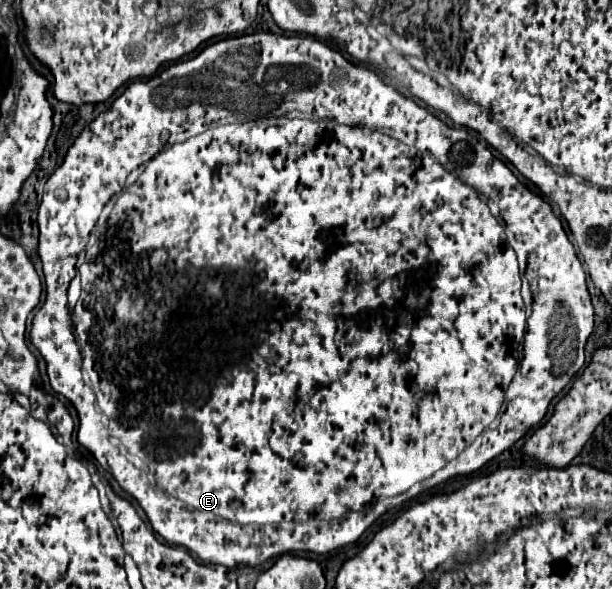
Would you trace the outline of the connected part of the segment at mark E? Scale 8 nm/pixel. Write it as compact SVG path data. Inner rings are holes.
M255 33L255 35L237 35L237 37L227 37L227 39L219 39L219 41L215 41L215 43L211 43L211 45L207 45L207 47L203 47L203 49L201 49L201 51L199 51L199 53L197 53L197 55L195 55L195 57L193 57L193 59L185 59L185 61L177 61L177 63L171 63L171 65L169 65L169 67L165 67L165 69L163 69L163 71L161 71L161 73L159 73L159 75L155 75L155 77L149 77L149 79L145 79L145 81L135 81L135 83L131 83L131 85L129 85L129 87L127 87L127 89L125 89L125 93L123 93L123 95L121 95L121 97L119 97L119 99L115 99L115 103L113 103L113 105L111 105L111 107L109 107L109 109L107 109L107 111L105 111L105 113L101 113L101 115L99 115L99 117L97 117L97 119L95 119L95 121L91 121L91 123L89 123L89 125L87 125L87 127L85 127L85 129L83 129L83 131L81 131L81 135L79 135L79 137L77 137L77 139L75 139L75 143L73 143L73 145L71 145L71 147L69 147L69 151L67 151L67 155L65 155L65 161L63 161L63 165L61 165L61 167L59 167L59 169L57 169L57 171L55 171L55 173L53 173L53 175L51 175L51 177L49 177L49 181L47 181L47 185L45 185L45 193L43 193L43 201L41 201L41 205L39 205L39 217L37 217L37 225L39 225L39 231L41 231L41 235L39 235L39 257L41 257L41 263L43 263L43 275L45 275L45 285L47 285L47 295L45 295L45 303L43 303L43 305L41 305L41 309L39 309L39 311L37 311L37 315L35 315L35 319L33 319L33 325L31 325L31 333L29 333L29 335L31 335L31 343L33 343L33 345L35 345L35 347L37 347L37 351L39 351L39 353L41 353L41 355L43 355L43 359L45 359L45 363L47 363L47 375L49 375L49 383L51 383L51 387L53 387L53 391L57 391L57 393L59 393L59 395L63 395L63 397L65 397L65 399L69 399L69 401L71 401L71 403L73 403L73 407L75 407L75 409L77 409L77 413L79 413L79 431L77 431L77 441L79 441L79 443L81 443L81 445L83 445L83 447L87 447L87 449L89 449L89 451L91 451L91 453L93 453L93 457L95 457L95 459L97 459L97 461L99 461L99 465L101 465L101 467L103 467L103 469L105 469L105 471L109 471L109 473L111 473L111 475L113 475L113 477L115 477L115 479L117 479L117 483L119 483L119 485L121 485L121 489L123 489L123 491L127 491L127 493L129 493L129 495L131 495L131 497L135 497L135 499L137 499L137 501L139 501L139 505L141 505L141 509L143 509L143 511L145 511L145 515L147 515L147 519L149 519L149 523L151 523L151 525L153 525L153 529L155 529L155 531L157 531L157 533L159 533L159 535L161 535L161 537L163 537L163 539L165 539L165 541L167 541L167 543L175 543L175 545L185 545L185 547L187 547L187 549L189 549L189 551L193 551L193 553L197 553L197 557L199 557L199 559L201 559L201 561L209 561L209 563L215 563L215 565L225 565L225 567L237 567L237 565L259 565L259 563L263 563L263 561L267 561L267 559L269 559L269 557L279 557L279 555L285 555L285 553L293 553L293 551L313 551L313 553L327 553L327 551L331 551L331 549L337 549L337 547L343 547L343 545L347 545L347 543L353 543L353 541L357 541L357 539L359 539L359 537L361 537L361 535L363 535L363 533L364 533L364 531L365 531L365 529L367 529L367 527L369 527L369 525L371 525L371 523L373 523L373 521L377 521L377 519L379 519L379 517L381 517L381 516L382 516L382 515L383 515L383 514L384 514L384 513L385 513L385 512L387 512L387 511L388 511L388 510L389 510L389 509L391 509L391 508L393 508L393 507L394 507L394 506L396 506L396 505L401 505L401 502L403 502L403 503L404 503L404 502L405 502L405 501L407 501L407 500L408 500L408 499L413 499L413 498L414 498L414 497L416 497L416 496L418 496L418 495L419 495L419 494L420 494L420 493L422 493L422 492L423 492L423 490L424 490L424 491L426 491L426 490L428 490L428 489L430 489L430 488L432 488L432 487L434 487L434 486L436 486L436 485L438 485L438 484L440 484L440 483L442 483L442 482L446 482L446 481L447 481L447 480L449 480L449 479L450 479L450 478L452 478L452 477L455 477L455 476L457 476L457 475L467 475L467 474L471 474L471 473L473 473L473 471L477 471L477 470L478 470L478 469L480 469L480 468L481 468L481 467L482 467L482 466L483 466L483 465L484 465L484 464L486 464L486 463L487 463L487 462L489 462L489 461L490 461L490 460L492 460L492 459L493 459L493 458L494 458L494 457L496 457L496 456L498 456L498 455L500 455L500 454L501 454L501 453L502 453L502 452L504 452L504 451L505 451L505 449L509 449L509 447L511 447L511 445L513 445L513 443L515 443L515 441L519 441L519 439L521 439L521 437L523 437L523 435L525 435L525 433L527 433L527 431L529 431L529 429L531 429L531 427L535 427L535 425L537 425L537 423L539 423L539 421L541 421L541 419L543 419L543 417L545 417L545 413L547 413L547 407L549 407L549 403L551 403L551 401L553 401L553 397L557 397L557 395L559 395L559 393L561 393L561 389L563 389L563 387L565 387L565 385L567 385L567 383L569 383L569 381L571 381L571 377L573 377L573 375L575 375L575 373L577 373L577 371L579 371L579 369L581 369L581 367L583 367L583 365L585 365L585 343L587 343L587 339L589 339L589 335L591 335L591 331L593 331L593 328L594 328L594 307L593 307L593 305L591 305L591 297L589 297L589 291L587 291L587 285L585 285L585 271L583 271L583 267L581 267L581 263L579 263L579 259L577 259L577 253L575 253L575 247L573 247L573 245L571 245L571 241L569 241L569 239L567 239L567 233L565 233L565 229L563 229L563 225L561 225L561 221L559 221L559 219L557 219L557 217L555 217L555 215L553 215L553 211L551 211L551 207L549 207L549 203L547 203L547 201L543 201L543 199L541 199L541 197L539 197L539 195L535 195L535 193L533 193L533 191L529 191L529 189L527 189L527 185L523 185L523 183L521 183L521 181L519 181L519 179L517 179L517 177L515 177L515 175L513 175L513 173L511 173L511 169L507 169L507 167L505 167L505 163L503 163L503 161L499 161L499 159L497 159L497 157L493 157L493 153L491 153L491 151L489 151L489 147L487 147L487 145L485 145L485 143L481 143L481 141L479 141L479 137L477 137L477 135L475 135L475 133L473 133L473 131L467 131L467 129L453 129L453 127L447 127L447 125L445 125L445 123L443 123L443 121L439 121L439 119L437 119L437 117L433 117L433 115L431 115L431 113L429 113L429 111L427 111L427 109L423 109L423 107L419 107L419 105L417 105L417 103L415 103L415 101L413 101L413 99L407 99L407 97L403 97L403 95L401 95L401 93L399 93L399 91L395 91L395 89L393 89L393 87L389 87L389 85L385 85L385 83L383 83L383 81L381 81L381 79L379 79L379 77L377 77L377 75L375 75L375 73L373 73L373 71L369 71L369 69L363 69L363 67L359 67L359 65L353 65L353 63L351 63L351 61L348 61L348 60L347 60L347 59L345 59L345 58L344 58L344 57L343 57L343 55L341 55L341 53L339 53L339 51L333 51L333 49L331 49L331 47L327 47L327 45L323 45L323 43L321 43L321 41L317 41L317 39L311 39L311 37L285 37L285 35L273 35L273 33ZM109 202L112 202L112 203L114 203L114 205L113 205L113 207L111 207L111 213L109 213L109 217L107 217L107 221L103 221L103 223L101 223L101 221L99 221L99 223L97 223L97 219L99 219L99 215L101 215L101 209L103 209L103 207L105 207L105 205L107 205L107 203L109 203ZM487 205L488 205L488 206L489 206L489 207L496 207L496 211L495 211L495 212L497 212L497 213L499 213L499 217L500 217L500 220L501 220L501 221L502 221L502 223L503 223L503 224L504 224L504 229L505 229L505 231L503 231L503 227L502 227L502 225L501 225L501 224L500 224L500 223L499 223L499 221L498 221L498 220L497 220L497 219L495 219L495 217L493 217L493 215L491 215L491 211L489 211L489 207L488 207L488 206L487 206ZM93 223L97 223L97 225L95 225L95 227L97 227L97 233L95 233L95 235L97 235L97 239L95 239L95 245L93 245L93 247L91 247L91 249L87 249L87 253L85 253L85 261L83 261L83 263L81 263L81 265L79 265L79 275L81 275L81 279L83 279L83 291L81 291L81 297L79 297L79 301L77 301L77 307L75 307L75 311L72 311L72 310L70 310L70 308L69 308L69 305L67 305L67 289L69 289L69 283L71 283L71 279L73 279L73 277L75 277L75 275L73 275L73 267L75 267L75 263L77 263L77 255L79 255L79 251L81 251L81 249L85 249L85 239L87 239L87 235L89 235L89 233L91 233L91 229L93 229ZM219 317L225 317L225 319L227 319L227 325L225 325L225 327L221 327L221 325L217 325L217 323L215 323L215 321L217 321L217 319L219 319ZM501 403L503 403L503 405L502 405L502 406L505 406L505 408L504 408L504 409L505 409L505 411L504 411L504 412L505 412L505 413L504 413L504 412L503 412L503 413L502 413L502 414L503 414L503 415L502 415L502 414L501 414L501 419L499 419L499 425L497 425L497 427L495 427L495 429L489 429L489 431L483 431L483 429L485 429L485 427L487 427L487 425L489 425L489 423L491 423L491 421L493 421L493 419L495 419L495 415L497 415L497 413L499 413L499 409L501 409Z

